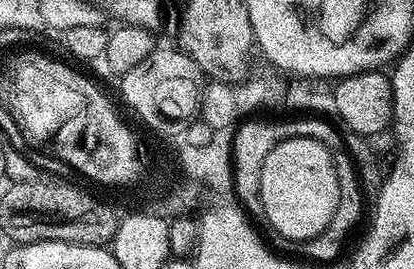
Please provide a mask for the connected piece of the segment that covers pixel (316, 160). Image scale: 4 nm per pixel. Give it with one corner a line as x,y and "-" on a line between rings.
294,137
277,143
265,158
261,166
260,197
263,206
262,218
279,235
288,235
291,239
306,241
316,235
327,224
327,219
333,217
335,200
337,198
337,180
333,161
328,155
325,145
321,145
313,137

